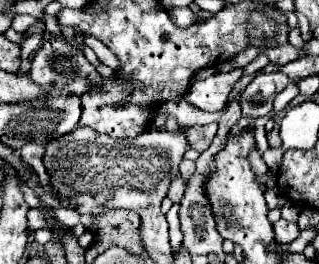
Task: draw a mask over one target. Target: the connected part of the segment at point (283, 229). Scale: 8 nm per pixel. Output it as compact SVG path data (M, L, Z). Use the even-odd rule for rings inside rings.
M278 220L272 228L274 228L274 240L276 240L276 242L292 242L292 240L300 234L296 222Z

